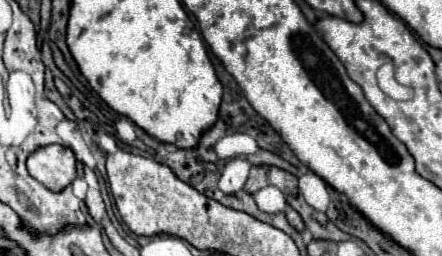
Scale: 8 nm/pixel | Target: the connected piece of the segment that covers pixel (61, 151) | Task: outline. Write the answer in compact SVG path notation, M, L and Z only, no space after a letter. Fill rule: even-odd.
M62 144L36 148L28 156L26 168L38 182L54 192L60 192L60 188L66 188L76 178L76 158L72 156L72 150Z

